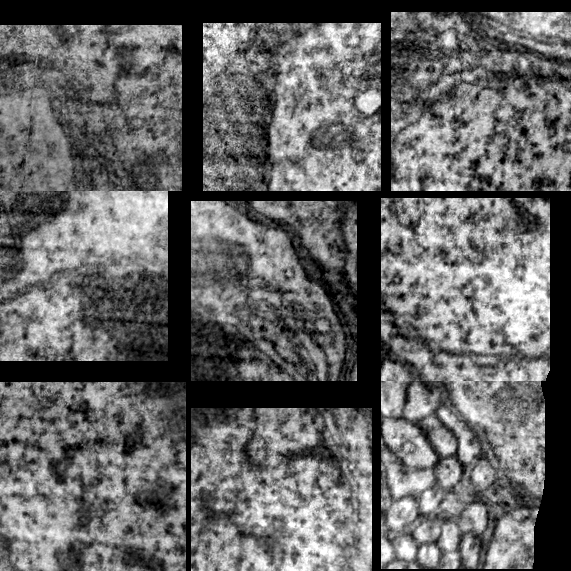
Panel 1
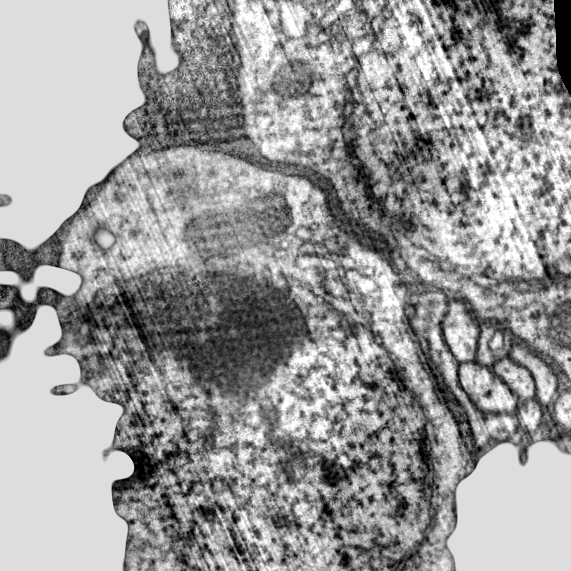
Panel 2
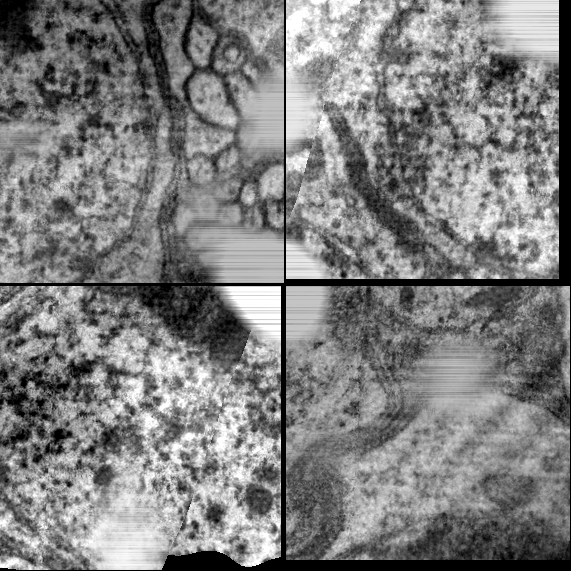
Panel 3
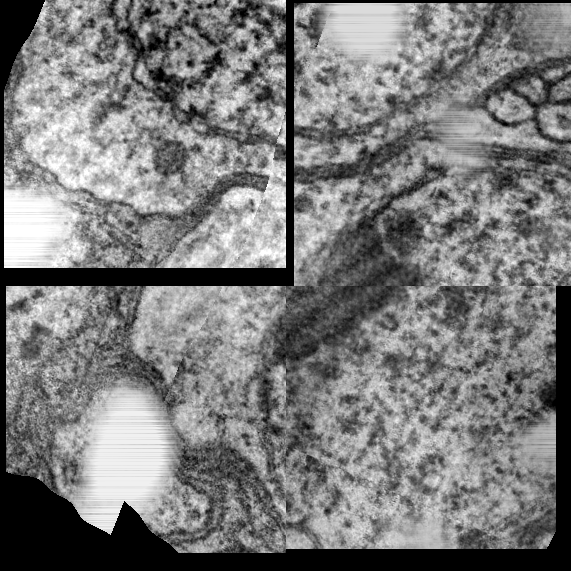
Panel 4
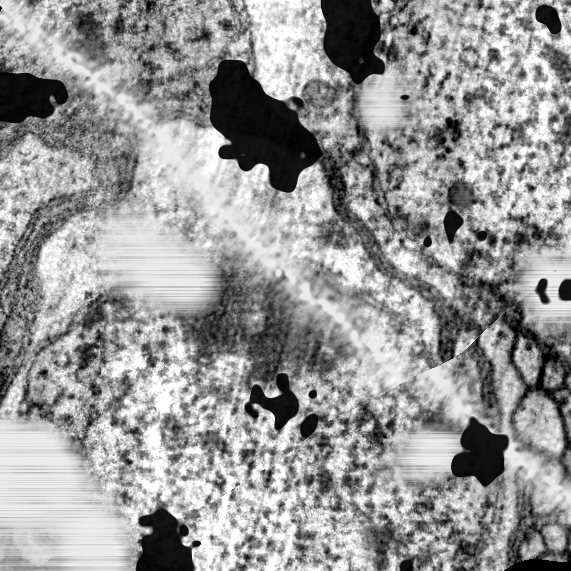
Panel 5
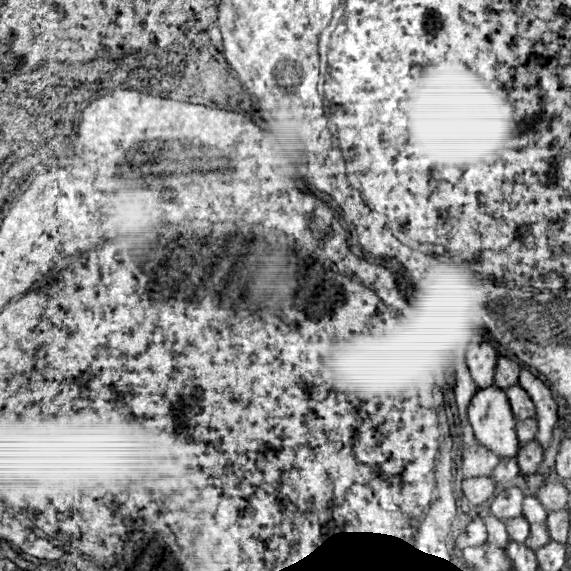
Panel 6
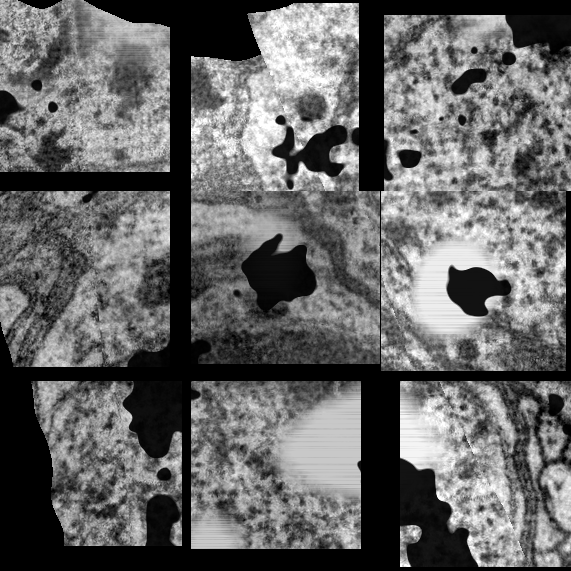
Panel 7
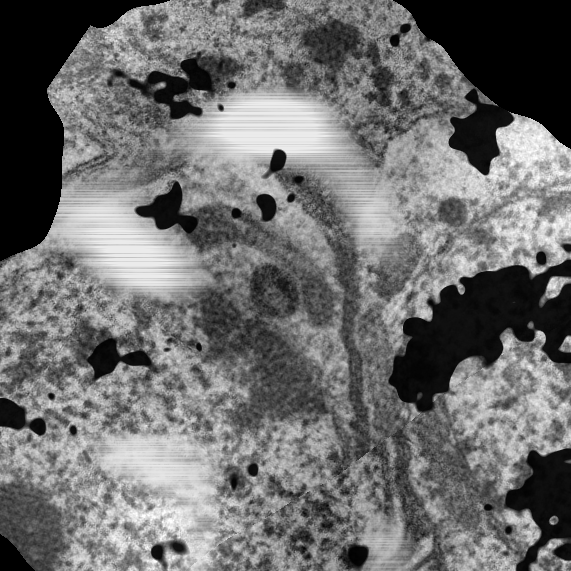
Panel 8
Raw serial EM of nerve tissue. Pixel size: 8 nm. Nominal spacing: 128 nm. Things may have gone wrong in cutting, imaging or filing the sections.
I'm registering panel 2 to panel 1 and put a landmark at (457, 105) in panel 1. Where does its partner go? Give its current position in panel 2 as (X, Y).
(430, 29)

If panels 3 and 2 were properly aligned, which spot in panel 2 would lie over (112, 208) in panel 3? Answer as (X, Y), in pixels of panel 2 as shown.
(403, 524)

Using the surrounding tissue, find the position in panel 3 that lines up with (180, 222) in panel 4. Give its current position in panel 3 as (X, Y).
(552, 396)

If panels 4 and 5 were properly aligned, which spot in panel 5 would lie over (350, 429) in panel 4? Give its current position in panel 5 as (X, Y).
(143, 404)

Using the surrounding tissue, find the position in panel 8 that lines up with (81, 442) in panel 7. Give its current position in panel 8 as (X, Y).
(45, 298)

